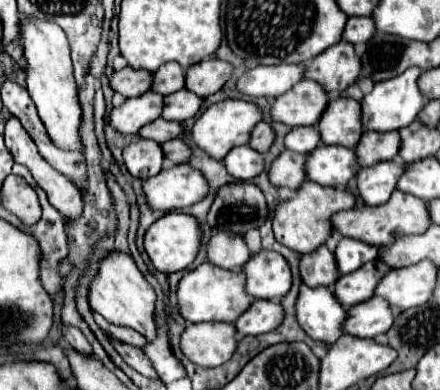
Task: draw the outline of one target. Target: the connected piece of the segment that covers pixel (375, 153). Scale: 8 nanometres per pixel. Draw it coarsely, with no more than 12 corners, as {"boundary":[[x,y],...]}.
{"boundary":[[364,133],[356,145],[358,163],[370,167],[398,155],[394,133]]}

